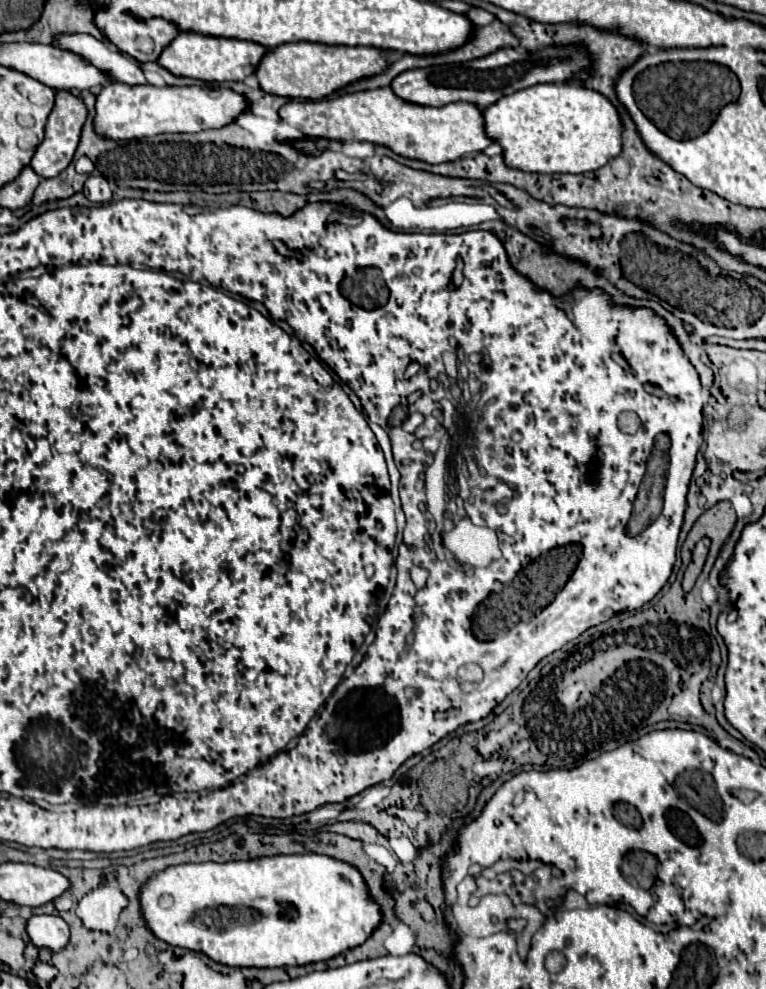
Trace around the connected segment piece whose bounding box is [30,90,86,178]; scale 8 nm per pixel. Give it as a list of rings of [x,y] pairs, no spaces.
[[[60,90],[56,94],[56,104],[54,104],[50,120],[46,124],[44,142],[38,146],[38,152],[34,154],[34,160],[30,162],[32,170],[38,176],[54,178],[54,176],[58,176],[70,164],[70,160],[72,160],[72,156],[76,152],[76,146],[78,146],[78,140],[80,140],[80,130],[82,130],[84,120],[86,120],[86,108],[84,108],[80,96],[76,92]]]

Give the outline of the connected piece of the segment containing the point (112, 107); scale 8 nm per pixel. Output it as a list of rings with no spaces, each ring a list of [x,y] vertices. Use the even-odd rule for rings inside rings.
[[[108,82],[102,86],[100,94],[96,96],[96,116],[94,116],[94,132],[102,138],[110,140],[134,140],[134,138],[148,138],[164,132],[200,132],[208,128],[222,128],[230,124],[238,114],[246,110],[246,98],[242,94],[236,94],[232,90],[224,88],[208,88],[208,86],[138,86],[138,88],[126,88],[126,84]]]

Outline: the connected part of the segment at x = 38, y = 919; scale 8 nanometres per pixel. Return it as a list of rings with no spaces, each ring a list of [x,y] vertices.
[[[28,914],[26,932],[34,946],[60,952],[70,940],[70,928],[60,916],[52,914]]]

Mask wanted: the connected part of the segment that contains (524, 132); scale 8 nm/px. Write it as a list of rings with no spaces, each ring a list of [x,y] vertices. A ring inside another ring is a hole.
[[[536,84],[514,94],[502,96],[482,110],[486,136],[502,146],[504,164],[508,168],[540,174],[582,174],[606,164],[622,150],[622,126],[616,108],[598,92],[578,88],[576,84]]]

